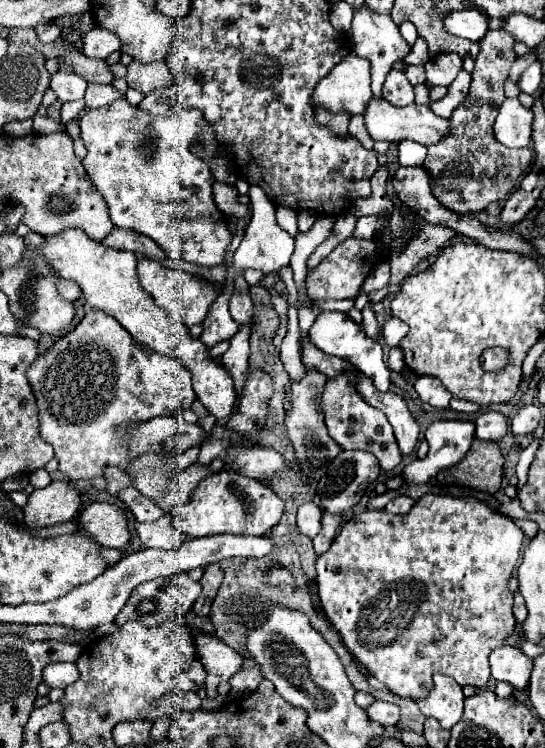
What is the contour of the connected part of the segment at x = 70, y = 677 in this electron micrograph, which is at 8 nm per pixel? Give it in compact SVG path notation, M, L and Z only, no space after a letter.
M52 662L42 672L42 682L48 688L66 688L78 678L78 668L66 662Z

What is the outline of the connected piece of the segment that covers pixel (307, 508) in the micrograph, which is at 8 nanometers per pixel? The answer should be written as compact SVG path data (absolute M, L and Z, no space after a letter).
M304 502L298 508L298 528L300 528L300 532L314 538L320 532L320 518L322 518L322 508L316 502Z

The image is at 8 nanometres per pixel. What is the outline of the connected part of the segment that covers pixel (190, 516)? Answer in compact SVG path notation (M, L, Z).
M222 470L218 474L206 476L194 488L192 500L188 504L170 510L172 524L184 532L188 538L202 538L212 534L232 534L248 532L254 536L268 534L282 516L284 502L274 494L274 490L258 480L240 476L236 472Z

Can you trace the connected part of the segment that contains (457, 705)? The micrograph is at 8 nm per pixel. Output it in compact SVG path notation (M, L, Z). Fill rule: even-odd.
M438 674L434 678L432 692L426 700L418 700L418 706L426 718L434 718L446 730L450 730L462 718L462 702L464 694L456 680Z

